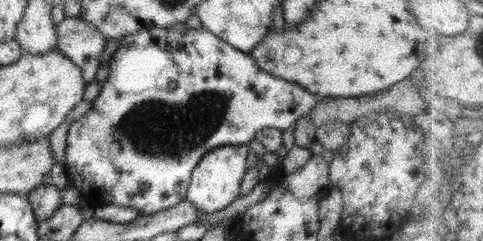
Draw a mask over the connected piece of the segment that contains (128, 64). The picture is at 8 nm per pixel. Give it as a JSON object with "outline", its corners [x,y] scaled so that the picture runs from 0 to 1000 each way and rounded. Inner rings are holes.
{"outline":[[[315,108],[277,141],[263,141],[248,162],[248,195],[232,224],[226,282],[224,332],[209,344],[207,386],[193,415],[186,456],[143,523],[130,668],[145,726],[145,768],[161,780],[168,830],[193,867],[211,851],[240,846],[240,855],[280,863],[294,880],[294,892],[308,892],[364,855],[383,826],[398,710],[431,627],[453,606],[509,602],[528,573],[532,548],[553,531],[576,531],[582,544],[600,535],[623,481],[636,473],[663,419],[681,411],[681,402],[646,390],[609,344],[563,315],[530,266],[522,228],[476,191],[472,174],[460,170],[447,141],[422,116],[391,116],[377,141],[356,141],[356,116],[335,120]]]}

